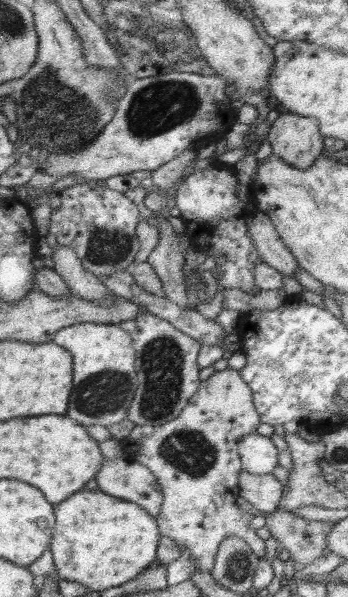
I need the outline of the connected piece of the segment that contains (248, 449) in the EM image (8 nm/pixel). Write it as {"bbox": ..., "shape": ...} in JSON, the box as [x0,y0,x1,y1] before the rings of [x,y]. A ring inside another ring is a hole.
{"bbox":[239,433,278,475],"shape":[[[259,433],[249,434],[239,444],[242,468],[254,475],[272,474],[278,465],[278,450],[274,443]]]}

